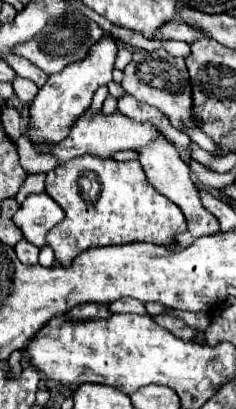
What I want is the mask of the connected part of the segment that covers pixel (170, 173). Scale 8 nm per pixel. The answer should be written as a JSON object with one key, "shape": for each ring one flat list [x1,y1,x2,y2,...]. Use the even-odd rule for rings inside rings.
{"shape":[[160,139,160,141,152,143,150,147,138,149,138,153,140,153,140,159,138,159,138,161,142,163,142,169,144,169,146,177,148,177,148,181,150,181,162,195,166,195,170,201,174,201,174,203,182,209,182,213,184,213,184,217,186,217,186,221,188,221,188,229,176,237,176,241,178,241,180,247,186,247,186,245,194,243,194,241,196,241,198,237,202,237,202,235,214,235,214,233,220,231,218,219,202,205,200,189,198,189,198,187,194,185,194,181,190,179,190,167,188,167,186,161,182,161,182,159,178,157,178,151,174,149,174,145,170,145,168,141,162,141,162,139]]}

